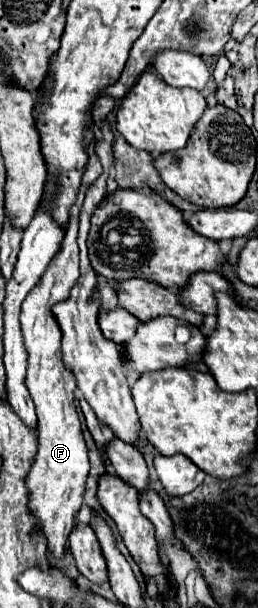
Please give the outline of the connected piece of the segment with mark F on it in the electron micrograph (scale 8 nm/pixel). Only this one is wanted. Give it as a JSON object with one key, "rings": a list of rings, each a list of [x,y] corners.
{"rings":[[[94,141],[88,147],[88,165],[86,173],[82,177],[82,185],[78,191],[78,199],[70,209],[70,221],[66,229],[66,237],[60,245],[60,251],[52,257],[46,273],[40,277],[38,287],[30,291],[22,303],[22,333],[24,333],[24,343],[28,349],[28,379],[26,385],[30,389],[32,401],[36,405],[38,413],[38,453],[32,463],[32,469],[26,477],[26,487],[30,495],[28,509],[34,519],[40,523],[42,535],[48,539],[48,549],[56,559],[62,559],[66,555],[68,547],[68,533],[74,529],[76,523],[76,513],[82,507],[82,497],[84,497],[84,483],[88,477],[88,451],[84,443],[84,435],[80,429],[80,419],[76,413],[74,405],[74,381],[68,377],[66,367],[64,367],[64,355],[62,355],[62,331],[58,327],[51,308],[56,303],[64,301],[70,297],[70,289],[76,285],[80,277],[80,265],[78,265],[78,213],[82,209],[84,197],[88,187],[100,177],[100,161],[96,155]]]}

